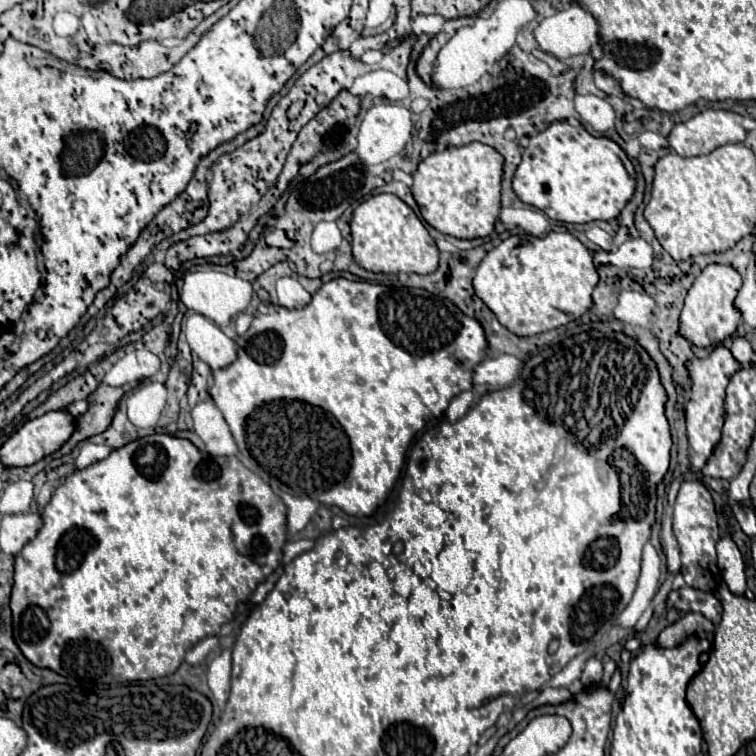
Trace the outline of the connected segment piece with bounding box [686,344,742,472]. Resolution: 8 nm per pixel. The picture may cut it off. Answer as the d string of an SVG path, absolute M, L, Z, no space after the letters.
M720 344L716 346L708 358L694 358L690 364L692 374L692 394L686 404L686 430L688 430L688 460L692 472L700 472L708 458L712 456L712 450L718 446L722 438L722 424L724 424L724 398L726 398L726 386L736 374L736 370L742 370L742 364L736 362L732 352Z

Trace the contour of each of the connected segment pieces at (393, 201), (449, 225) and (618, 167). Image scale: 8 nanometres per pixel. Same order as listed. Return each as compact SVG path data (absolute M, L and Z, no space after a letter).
M376 194L362 202L352 214L350 228L352 254L356 264L364 270L384 274L430 274L438 268L438 248L434 238L414 210L394 194Z
M470 142L434 152L412 174L412 196L422 218L442 234L456 238L484 238L494 230L500 210L500 180L504 158L490 146Z
M552 122L546 130L530 138L530 146L524 148L522 162L516 168L512 186L522 202L544 210L552 220L572 224L584 224L592 220L612 220L628 204L636 186L636 180L628 174L618 154L622 154L622 150L610 138L604 136L596 138L588 134L582 126L574 128L568 122Z

